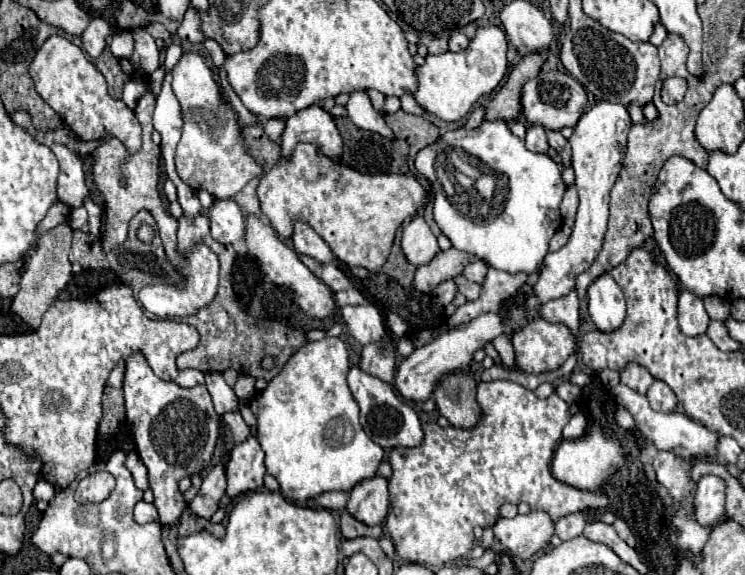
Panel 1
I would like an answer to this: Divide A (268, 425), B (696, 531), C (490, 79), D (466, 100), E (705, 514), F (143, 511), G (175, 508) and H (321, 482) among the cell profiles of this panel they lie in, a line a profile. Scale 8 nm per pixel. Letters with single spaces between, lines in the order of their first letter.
A H
B
C D
E
F
G

